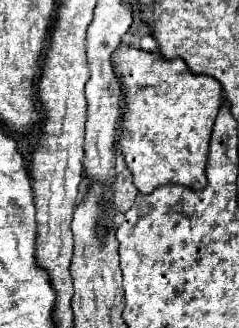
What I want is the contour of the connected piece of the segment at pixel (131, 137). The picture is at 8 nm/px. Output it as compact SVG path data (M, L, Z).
M119 44L113 68L121 84L121 122L117 144L141 194L151 194L163 184L185 184L193 190L205 186L205 162L215 116L223 102L219 82L211 76L191 74L181 58L167 60L161 54Z

